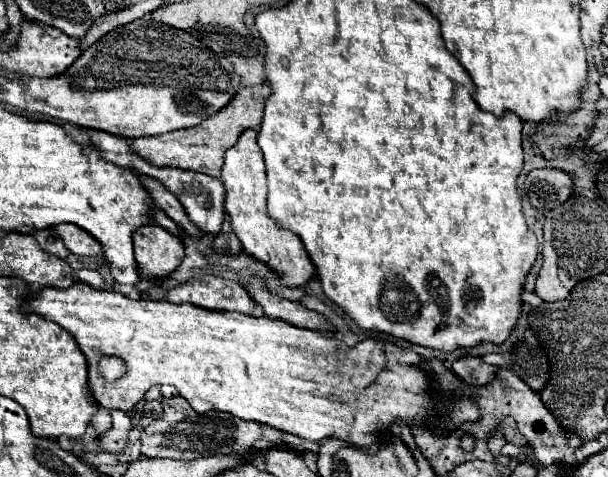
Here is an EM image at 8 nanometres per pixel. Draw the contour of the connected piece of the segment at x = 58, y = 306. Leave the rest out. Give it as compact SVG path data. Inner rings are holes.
M75 281L71 287L67 289L57 289L57 287L43 287L39 291L31 291L31 295L25 299L23 311L33 311L37 315L41 315L47 321L55 321L59 323L63 329L67 329L73 339L77 341L79 349L83 351L87 363L89 363L89 389L93 393L93 397L97 399L99 405L103 405L105 409L113 411L119 409L123 413L131 413L135 409L135 405L145 397L147 389L153 385L173 385L179 395L183 399L189 401L189 405L197 411L197 413L207 413L207 411L227 411L233 413L239 419L245 421L257 421L257 423L267 423L279 431L287 431L293 435L299 435L303 439L311 439L311 441L321 441L325 437L337 437L337 439L345 439L351 441L357 447L367 447L371 445L379 433L377 431L387 431L391 427L393 421L405 421L405 423L413 423L413 421L429 421L431 417L435 419L435 401L431 399L431 389L429 389L429 379L417 369L417 363L421 361L421 357L413 351L413 349L403 349L399 345L395 345L393 341L381 339L381 337L367 337L365 341L359 341L355 347L347 347L343 341L339 341L337 337L327 337L309 329L301 329L295 327L291 323L285 323L281 319L271 319L271 317L253 317L253 315L243 315L243 313L229 313L229 311L211 311L211 309L203 309L197 307L193 303L171 303L171 301L145 301L145 299L129 299L123 293L117 291L105 291L105 289L95 289L87 283ZM101 355L119 355L125 363L127 363L127 375L121 381L109 383L105 381L99 371L97 371L97 361Z

